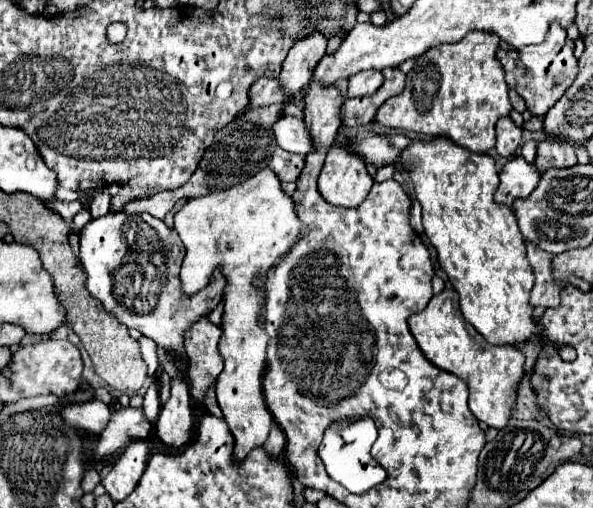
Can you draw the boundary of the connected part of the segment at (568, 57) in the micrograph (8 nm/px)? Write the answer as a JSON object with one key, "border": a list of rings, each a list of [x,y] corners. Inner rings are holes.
{"border":[[[553,24],[545,42],[541,42],[537,46],[525,46],[521,50],[509,50],[505,60],[503,60],[503,48],[499,48],[495,58],[499,58],[499,64],[505,70],[505,80],[509,84],[509,88],[515,88],[517,94],[525,100],[531,116],[541,118],[565,94],[565,90],[575,80],[577,58],[573,56],[573,50],[575,48],[567,46],[565,30],[559,24]],[[511,52],[515,52],[515,56]]]}

